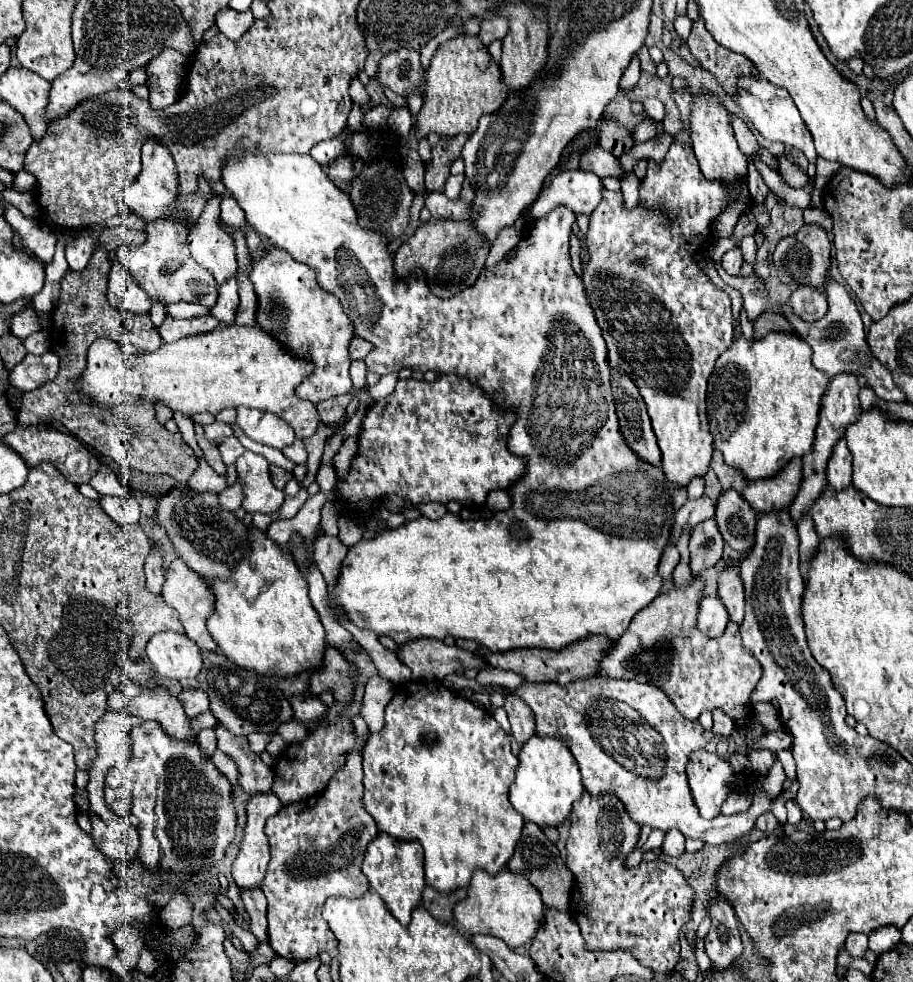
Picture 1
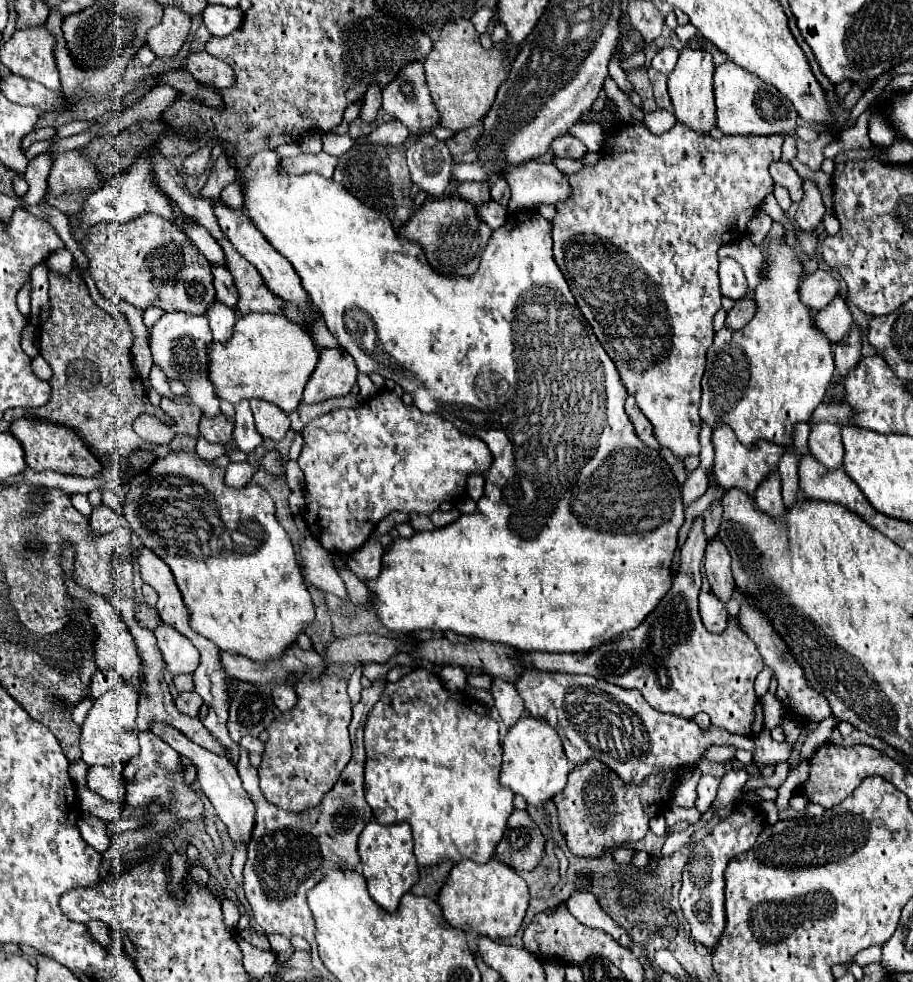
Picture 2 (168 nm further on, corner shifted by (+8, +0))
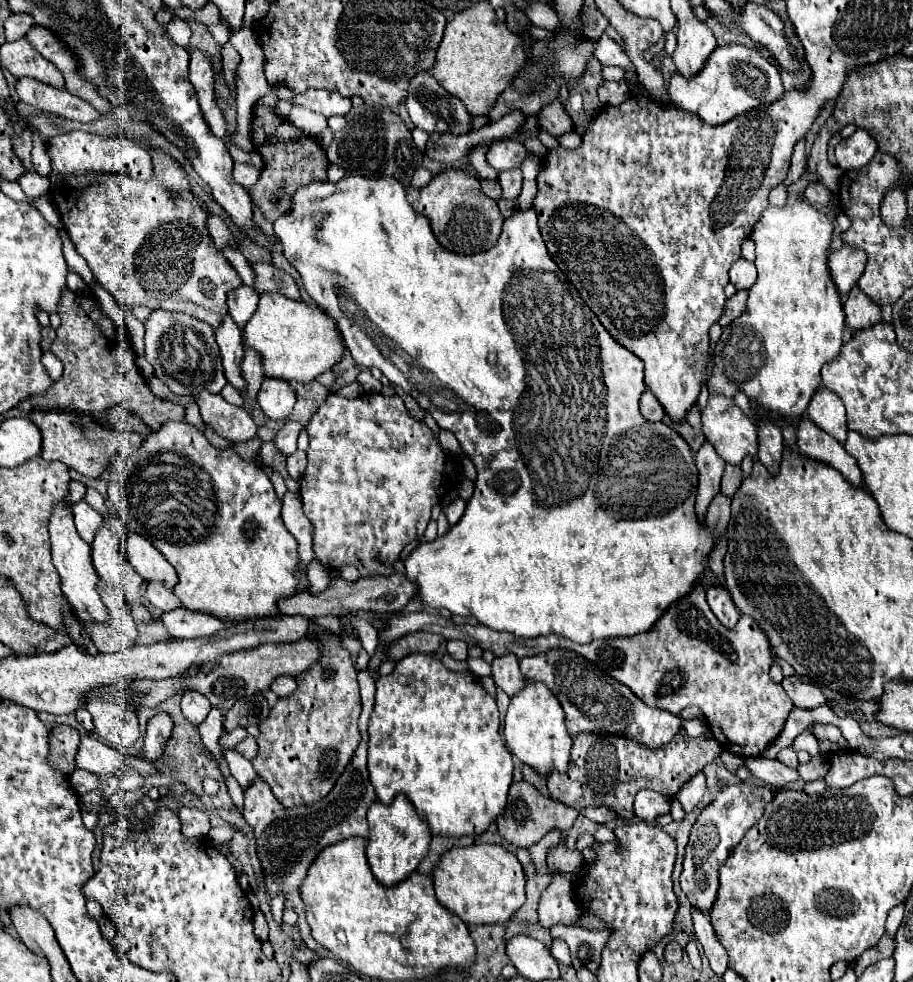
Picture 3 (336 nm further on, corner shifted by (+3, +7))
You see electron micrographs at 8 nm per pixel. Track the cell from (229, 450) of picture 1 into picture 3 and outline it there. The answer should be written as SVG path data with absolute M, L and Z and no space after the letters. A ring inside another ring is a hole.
M196 404L186 406L186 420L192 422L192 424L198 428L198 432L204 432L204 430L206 430L206 424L204 424L204 420L202 420L202 416L200 416Z

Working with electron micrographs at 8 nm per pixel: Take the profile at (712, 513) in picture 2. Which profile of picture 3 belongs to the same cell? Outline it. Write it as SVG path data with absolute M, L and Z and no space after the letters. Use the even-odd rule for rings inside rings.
M732 464L726 466L724 470L724 476L722 476L722 486L720 486L720 492L724 496L734 496L736 490L740 488L740 482L742 482L742 472L740 472L740 466L732 468Z

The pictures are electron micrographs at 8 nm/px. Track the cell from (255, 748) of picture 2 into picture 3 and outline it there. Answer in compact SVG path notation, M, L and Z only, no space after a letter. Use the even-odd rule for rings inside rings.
M236 728L236 730L232 730L230 734L222 736L222 738L220 738L220 744L222 744L222 746L236 746L236 744L242 742L246 736L248 736L248 732L246 732L244 728Z

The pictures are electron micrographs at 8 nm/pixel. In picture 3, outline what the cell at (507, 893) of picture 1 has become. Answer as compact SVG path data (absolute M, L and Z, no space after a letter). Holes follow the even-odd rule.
M472 844L468 848L448 850L442 856L440 864L436 866L432 880L434 880L434 890L436 890L438 902L444 908L448 908L450 912L454 912L456 916L460 916L462 922L466 922L466 924L506 924L526 900L526 896L524 896L526 876L524 876L522 864L512 852L508 852L506 848L502 848L498 844Z

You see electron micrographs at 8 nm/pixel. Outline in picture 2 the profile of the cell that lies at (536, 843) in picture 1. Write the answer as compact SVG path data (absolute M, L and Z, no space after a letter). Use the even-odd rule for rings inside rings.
M513 809L507 819L507 831L495 853L501 863L515 871L533 871L543 855L543 835L525 809Z

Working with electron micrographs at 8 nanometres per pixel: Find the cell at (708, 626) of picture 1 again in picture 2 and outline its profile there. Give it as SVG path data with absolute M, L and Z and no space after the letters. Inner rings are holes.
M701 591L699 611L701 611L701 619L703 619L703 625L707 627L707 631L711 631L711 633L723 633L725 631L727 619L729 619L727 609L711 591Z

